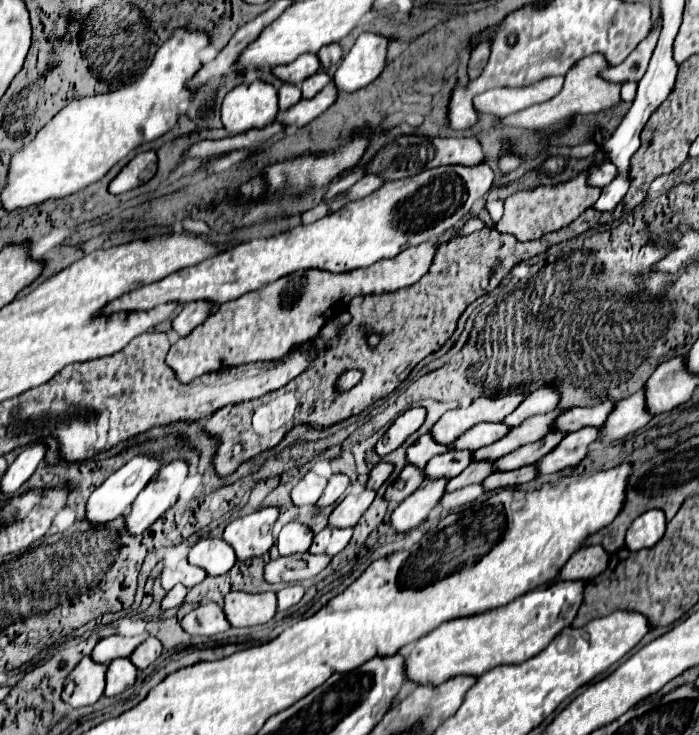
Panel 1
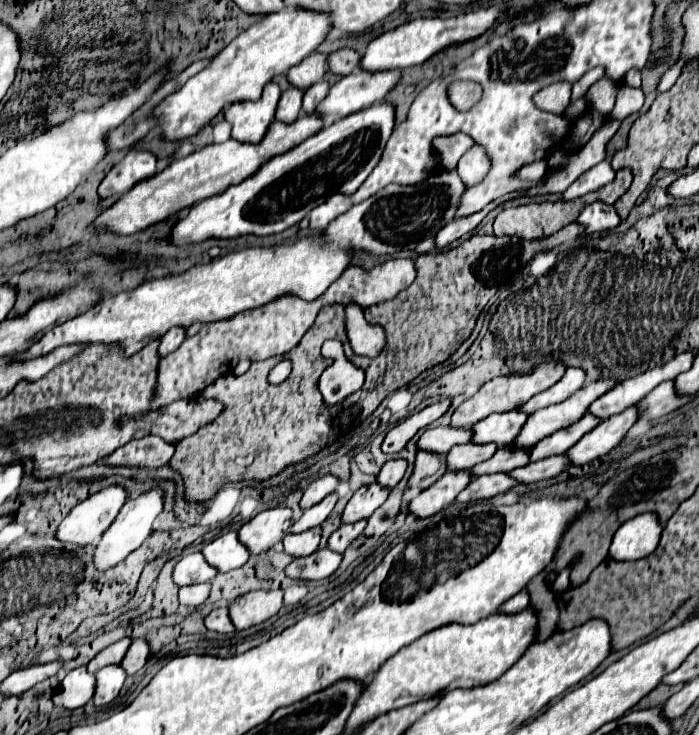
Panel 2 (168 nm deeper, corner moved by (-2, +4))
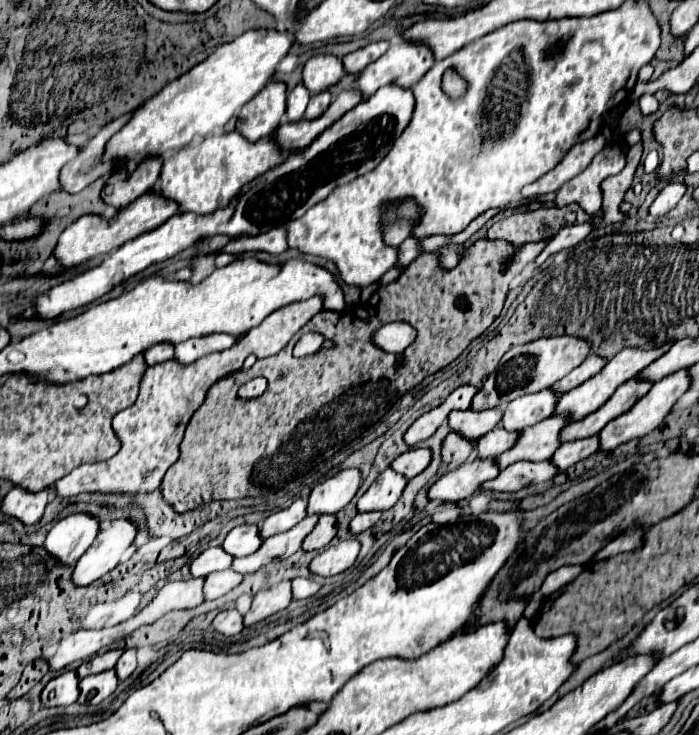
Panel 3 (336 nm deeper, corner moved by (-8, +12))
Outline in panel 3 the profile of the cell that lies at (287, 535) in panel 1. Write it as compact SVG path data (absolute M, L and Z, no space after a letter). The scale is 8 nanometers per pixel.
M324 514L324 516L320 516L320 522L316 524L316 528L304 538L302 548L304 550L320 550L320 548L328 546L328 542L334 536L336 536L336 516Z

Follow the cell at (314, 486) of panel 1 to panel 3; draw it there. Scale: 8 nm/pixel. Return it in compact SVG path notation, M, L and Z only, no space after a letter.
M350 468L334 474L310 492L308 514L336 514L342 510L360 488L360 472Z

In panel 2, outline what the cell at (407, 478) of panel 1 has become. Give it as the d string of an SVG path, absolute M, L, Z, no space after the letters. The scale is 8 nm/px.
M420 450L416 456L416 466L408 484L408 492L418 494L420 490L426 490L446 472L448 472L448 466L444 464L444 456L436 456L436 452Z

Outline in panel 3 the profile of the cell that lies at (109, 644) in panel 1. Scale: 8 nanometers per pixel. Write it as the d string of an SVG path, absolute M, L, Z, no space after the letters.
M114 648L114 650L108 650L104 654L96 654L94 658L90 658L88 662L82 662L80 668L76 670L80 678L88 676L88 674L98 674L98 672L104 672L104 670L110 670L116 666L118 658L122 656L122 648Z

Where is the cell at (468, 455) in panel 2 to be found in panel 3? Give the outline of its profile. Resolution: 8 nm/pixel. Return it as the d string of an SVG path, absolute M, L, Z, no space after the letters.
M496 426L486 436L476 440L474 448L478 450L478 458L494 458L506 452L506 448L512 448L516 438L518 438L518 432L506 432L502 426Z

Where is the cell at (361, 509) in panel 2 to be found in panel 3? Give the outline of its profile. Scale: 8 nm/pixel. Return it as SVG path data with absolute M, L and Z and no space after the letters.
M386 468L372 484L370 488L360 496L358 500L358 512L370 512L370 510L388 510L396 504L400 498L406 478L396 474L392 468Z

